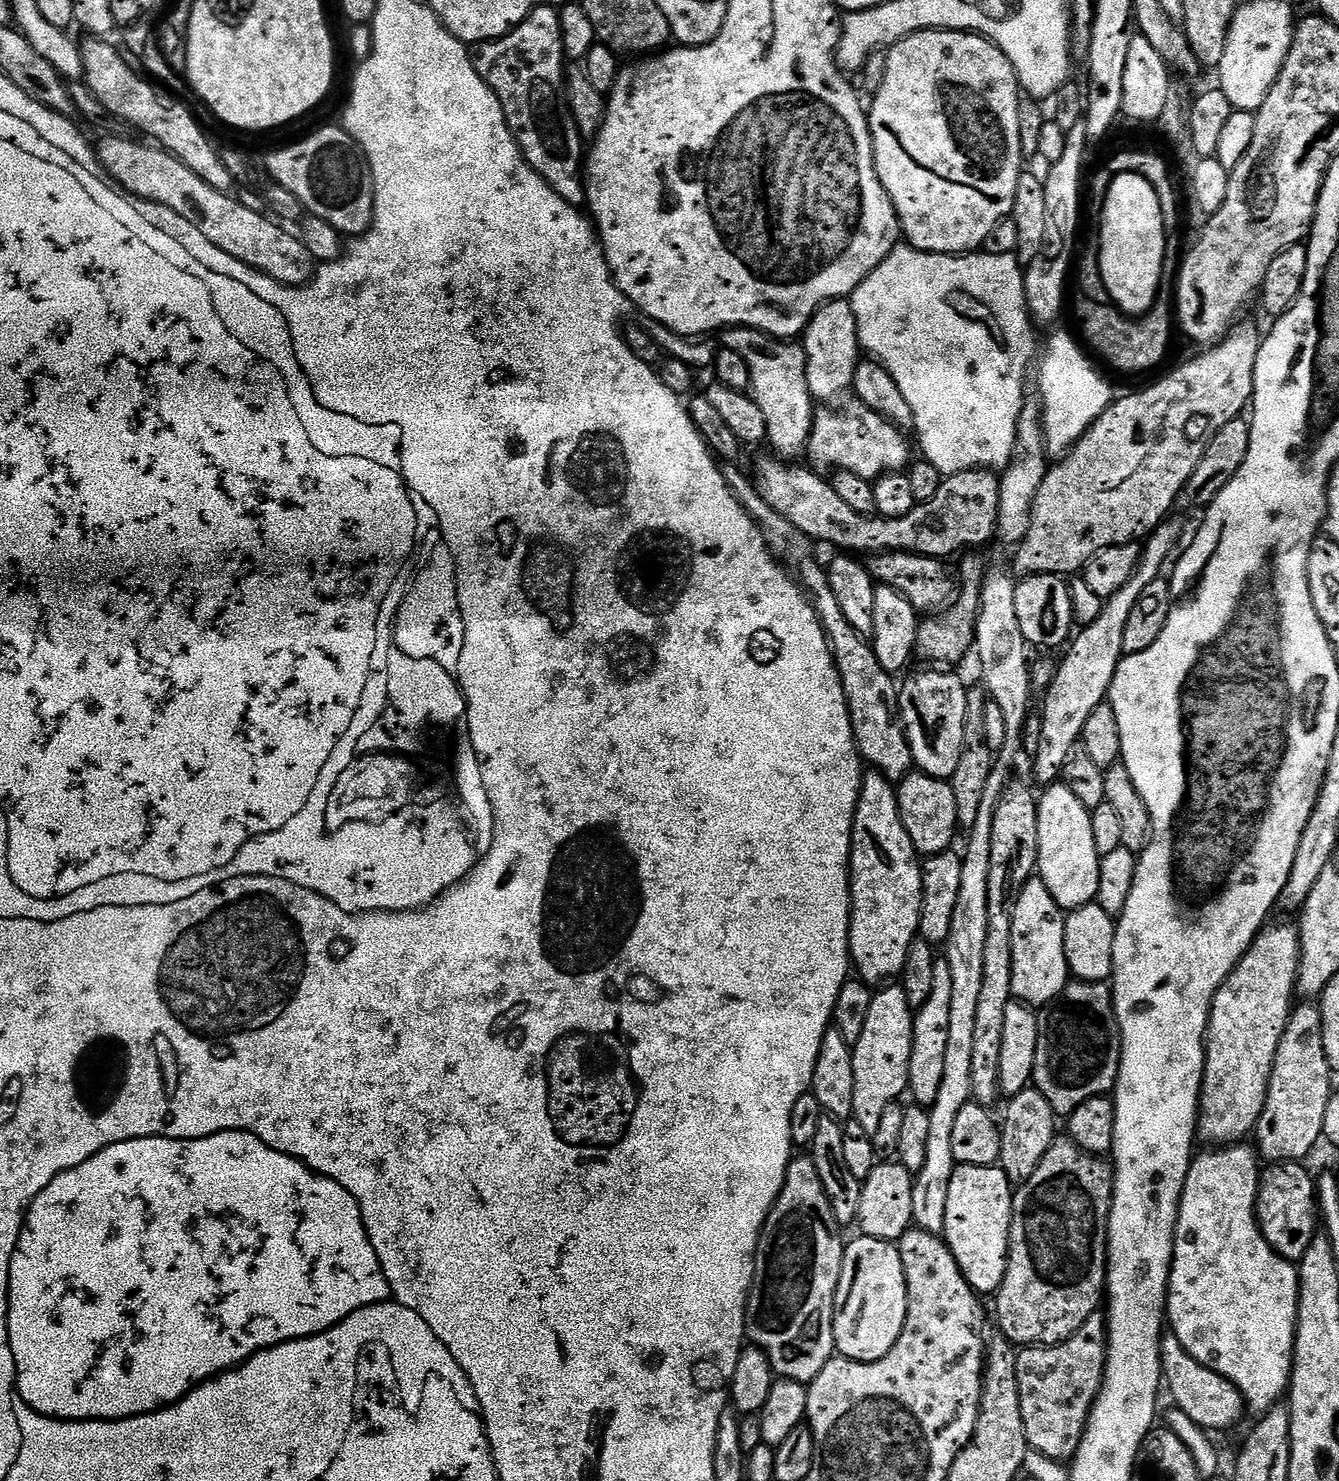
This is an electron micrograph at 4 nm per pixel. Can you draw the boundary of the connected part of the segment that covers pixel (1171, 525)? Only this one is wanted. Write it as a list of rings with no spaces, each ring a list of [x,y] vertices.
[[[1169,518],[1158,525],[1152,535],[1143,541],[1140,561],[1130,582],[1126,582],[1122,590],[1104,600],[1104,609],[1102,614],[1098,614],[1098,619],[1090,622],[1090,626],[1080,628],[1071,637],[1063,653],[1064,661],[1059,661],[1054,682],[1043,693],[1044,712],[1039,713],[1042,722],[1042,742],[1038,742],[1038,750],[1030,764],[1030,772],[1036,775],[1037,785],[1040,783],[1040,786],[1047,786],[1060,780],[1062,766],[1066,763],[1069,751],[1075,744],[1080,743],[1082,726],[1086,726],[1086,718],[1090,718],[1090,713],[1107,701],[1114,674],[1120,661],[1125,657],[1122,637],[1126,631],[1126,622],[1130,619],[1142,590],[1146,590],[1150,582],[1161,579],[1163,572],[1160,571],[1168,559],[1173,559],[1172,547],[1179,542],[1183,532],[1183,526],[1175,518]]]

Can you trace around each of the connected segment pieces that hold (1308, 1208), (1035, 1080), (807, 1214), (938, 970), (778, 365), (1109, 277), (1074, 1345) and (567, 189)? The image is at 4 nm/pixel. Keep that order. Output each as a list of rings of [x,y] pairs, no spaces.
[[[1300,1162],[1287,1164],[1268,1164],[1260,1173],[1260,1185],[1256,1195],[1256,1221],[1266,1238],[1266,1242],[1282,1258],[1298,1262],[1310,1250],[1310,1242],[1318,1234],[1318,1201],[1316,1198],[1316,1181],[1313,1173],[1304,1169]]]
[[[1073,979],[1059,996],[1039,1013],[1038,1050],[1034,1054],[1032,1084],[1050,1102],[1057,1117],[1067,1118],[1082,1102],[1095,1096],[1108,1096],[1120,1073],[1120,1027],[1112,1008],[1112,990],[1107,983]]]
[[[796,1154],[788,1161],[786,1178],[756,1247],[756,1273],[748,1292],[746,1336],[755,1347],[761,1348],[770,1358],[770,1366],[777,1377],[796,1380],[809,1385],[812,1379],[828,1365],[836,1352],[832,1315],[836,1309],[838,1278],[842,1274],[845,1237],[840,1237],[842,1225],[834,1218],[834,1210],[822,1190],[822,1178],[814,1167],[811,1155]]]
[[[938,958],[934,962],[934,986],[930,989],[930,998],[921,1008],[915,1009],[912,1021],[912,1053],[908,1071],[907,1091],[917,1105],[930,1106],[938,1098],[938,1089],[942,1086],[942,1074],[946,1067],[946,1042],[950,1038],[950,962]]]
[[[730,328],[723,333],[723,347],[742,354],[750,369],[750,395],[758,402],[758,410],[766,417],[766,444],[779,459],[789,462],[805,455],[816,408],[812,391],[806,382],[806,354],[799,343],[777,340],[753,328]]]
[[[1118,172],[1104,196],[1104,225],[1100,228],[1100,273],[1107,299],[1119,311],[1139,318],[1152,309],[1160,293],[1166,238],[1162,206],[1154,186],[1133,172]]]
[[[1097,1310],[1082,1322],[1082,1326],[1061,1344],[1024,1346],[1017,1351],[1018,1402],[1022,1402],[1022,1426],[1026,1430],[1028,1447],[1046,1458],[1061,1462],[1071,1461],[1084,1437],[1088,1415],[1100,1387],[1104,1385],[1104,1367],[1108,1357],[1108,1321],[1103,1311]]]
[[[551,6],[535,8],[513,32],[508,32],[497,40],[487,40],[484,44],[475,45],[471,57],[472,64],[478,70],[482,82],[486,82],[486,86],[490,86],[490,90],[496,95],[498,102],[503,106],[504,117],[510,126],[512,137],[516,139],[516,145],[520,148],[520,152],[526,158],[526,162],[529,166],[531,166],[567,204],[574,204],[577,206],[583,205],[586,200],[586,140],[585,137],[580,135],[580,128],[576,125],[576,119],[568,105],[568,81],[566,79],[566,67],[564,68],[564,64],[566,65],[566,57],[564,55],[564,47],[562,46],[562,22],[560,21],[559,11],[557,11],[555,7],[552,9]]]

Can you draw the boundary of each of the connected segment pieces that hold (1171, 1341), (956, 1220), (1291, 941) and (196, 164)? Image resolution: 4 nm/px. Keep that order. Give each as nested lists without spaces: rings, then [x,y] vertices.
[[[1171,1334],[1160,1337],[1160,1371],[1162,1384],[1172,1395],[1172,1404],[1182,1410],[1182,1414],[1188,1415],[1193,1422],[1198,1422],[1205,1432],[1217,1434],[1232,1428],[1246,1413],[1246,1401],[1244,1393],[1240,1392],[1226,1377],[1219,1376],[1214,1370],[1202,1366],[1188,1353],[1178,1342],[1178,1338]]]
[[[961,1164],[950,1178],[950,1194],[946,1194],[946,1226],[942,1235],[966,1282],[978,1294],[995,1294],[1004,1281],[1013,1195],[1014,1185],[999,1166]]]
[[[1288,924],[1265,927],[1256,941],[1248,947],[1248,953],[1236,963],[1236,968],[1216,991],[1212,1009],[1208,1015],[1208,1034],[1204,1045],[1204,1077],[1200,1083],[1200,1110],[1198,1136],[1209,1140],[1212,1146],[1231,1146],[1241,1143],[1244,1135],[1251,1133],[1260,1121],[1264,1103],[1268,1097],[1268,1083],[1278,1054],[1278,1042],[1292,1017],[1296,991],[1296,975],[1300,969],[1300,933]]]
[[[88,38],[85,41],[80,44],[80,53],[84,63],[84,80],[98,102],[102,102],[102,106],[110,114],[116,116],[118,121],[124,124],[126,122],[130,127],[153,136],[153,138],[148,138],[155,141],[164,151],[178,157],[187,168],[194,170],[194,174],[198,174],[202,182],[214,186],[214,190],[219,192],[231,193],[234,181],[230,170],[226,170],[217,145],[212,145],[204,137],[195,114],[184,105],[184,102],[171,94],[165,94],[155,83],[145,79],[139,71],[136,73],[124,61],[123,54],[114,45],[108,44],[112,42],[104,38]]]

